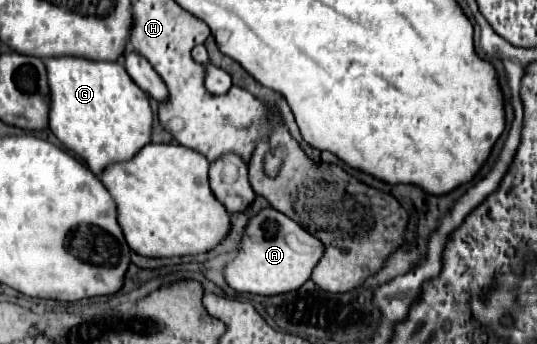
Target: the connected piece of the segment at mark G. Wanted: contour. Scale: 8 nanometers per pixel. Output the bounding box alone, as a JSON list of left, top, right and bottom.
[41,57,153,173]

